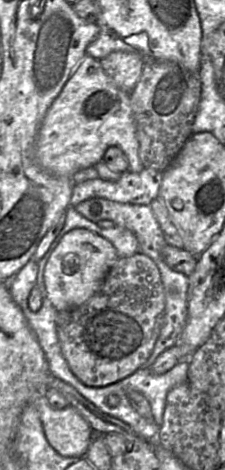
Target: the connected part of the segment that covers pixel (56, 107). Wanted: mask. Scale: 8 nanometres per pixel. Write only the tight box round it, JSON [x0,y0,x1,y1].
[36,54,144,179]

